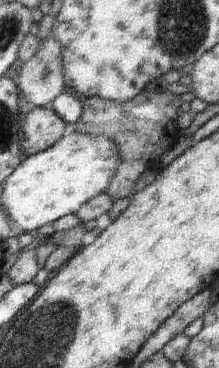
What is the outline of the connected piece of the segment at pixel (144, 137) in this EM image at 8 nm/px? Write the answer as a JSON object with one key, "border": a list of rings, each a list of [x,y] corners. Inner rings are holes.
{"border":[[[146,89],[129,101],[109,101],[100,97],[86,97],[81,101],[82,116],[70,129],[79,133],[105,136],[117,146],[121,154],[121,167],[105,192],[114,201],[126,196],[132,197],[136,193],[134,186],[138,178],[152,166],[152,162],[160,161],[162,154],[178,142],[184,133],[176,120],[182,101],[181,95],[168,90],[150,92]]]}

